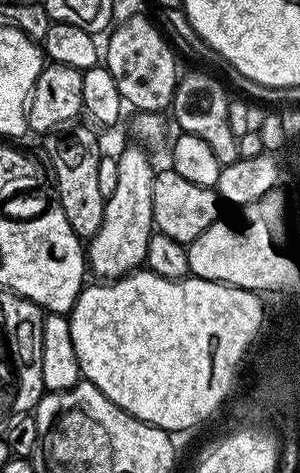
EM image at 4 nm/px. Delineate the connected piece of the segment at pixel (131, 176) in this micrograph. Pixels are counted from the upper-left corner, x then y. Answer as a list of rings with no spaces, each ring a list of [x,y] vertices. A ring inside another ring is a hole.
[[[128,146],[116,158],[118,168],[118,184],[114,186],[114,192],[107,198],[104,204],[104,215],[98,232],[90,239],[86,246],[86,262],[97,274],[100,280],[115,280],[131,275],[139,271],[145,265],[148,257],[148,245],[154,233],[152,221],[152,179],[154,169],[152,162],[136,146]]]

